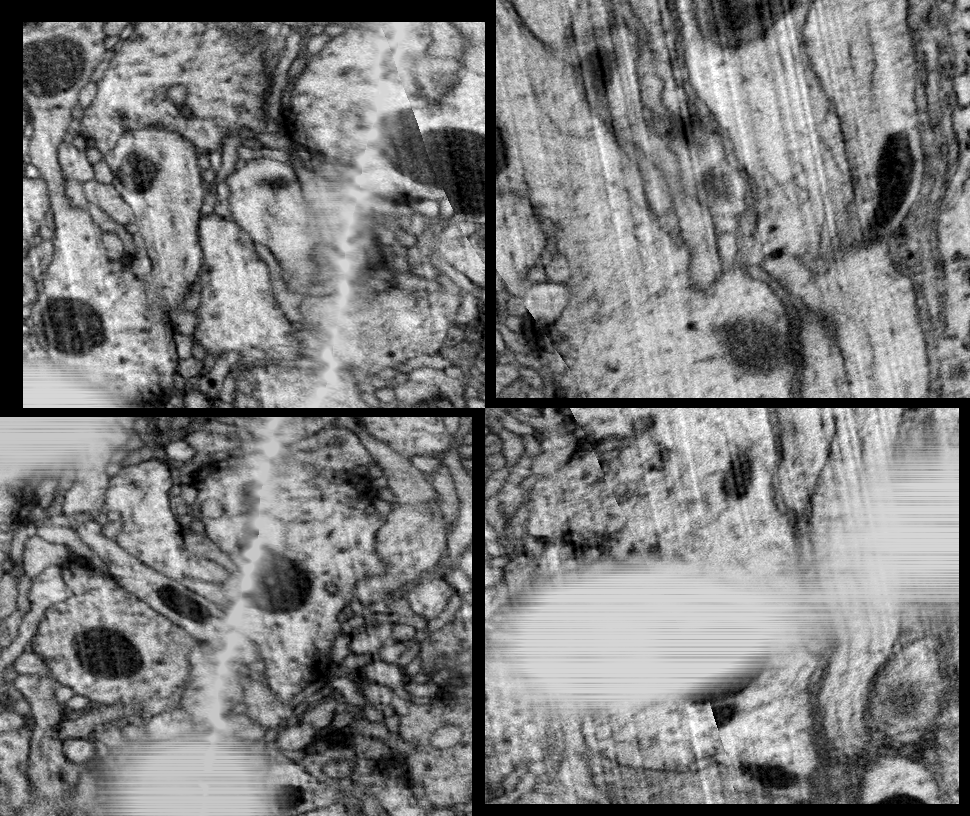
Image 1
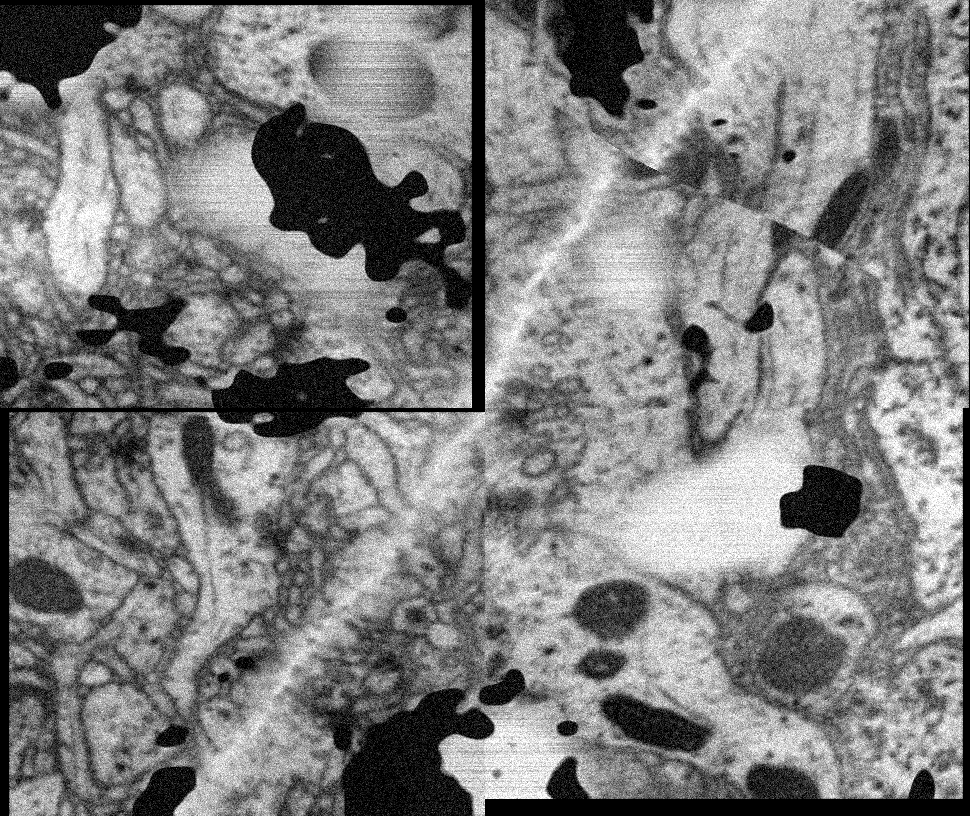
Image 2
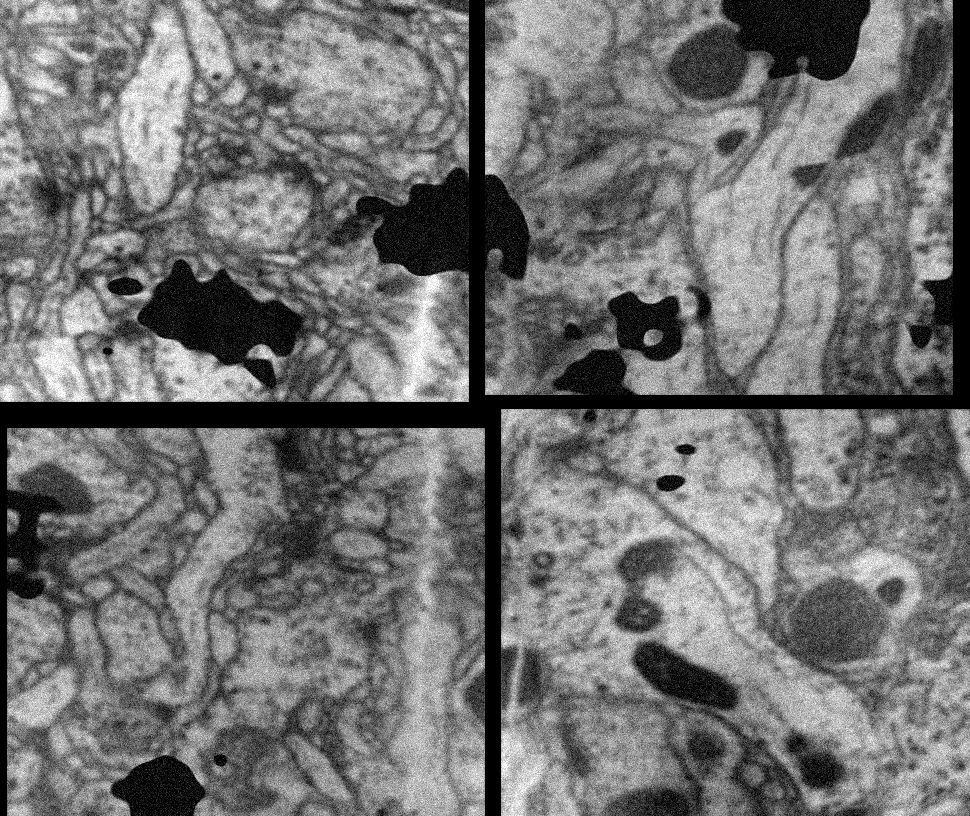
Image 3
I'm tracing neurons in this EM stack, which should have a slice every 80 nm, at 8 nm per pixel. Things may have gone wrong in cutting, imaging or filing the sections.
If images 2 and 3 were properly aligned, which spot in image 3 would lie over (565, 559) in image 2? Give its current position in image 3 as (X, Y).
(613, 511)

